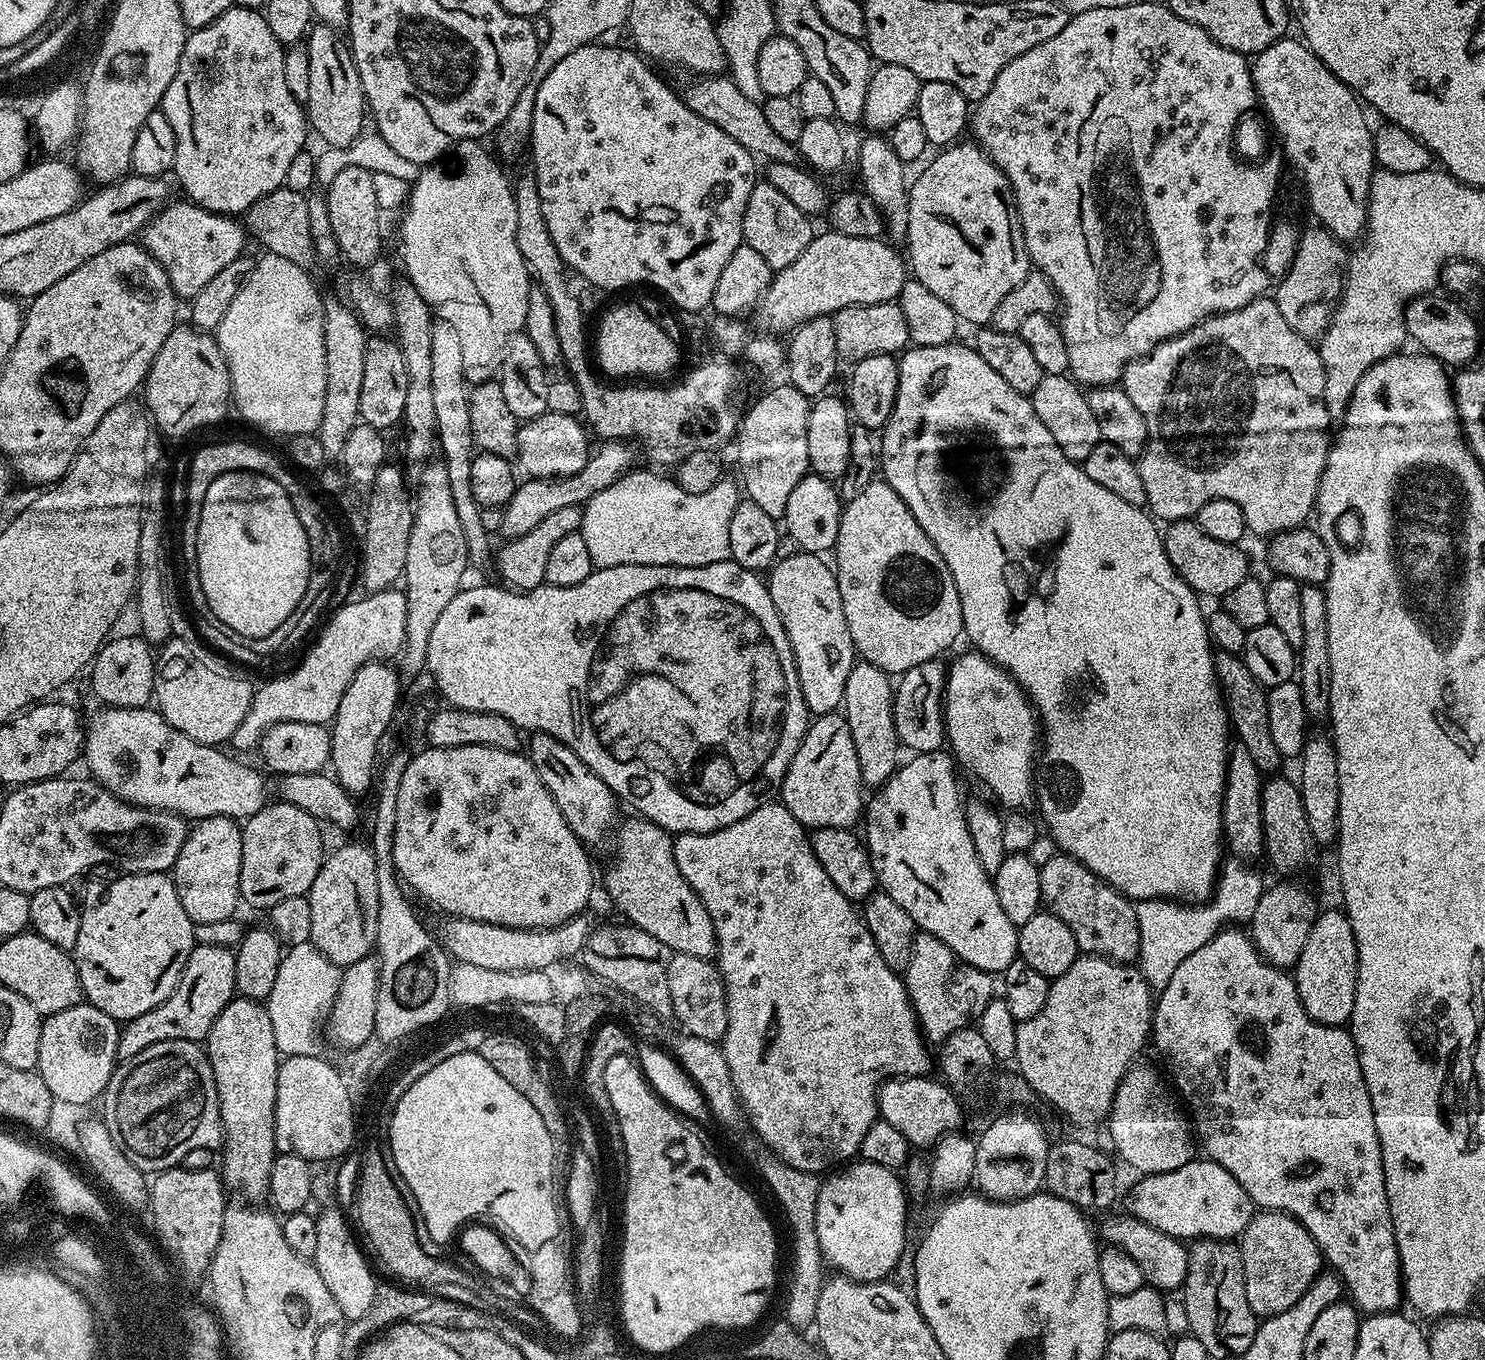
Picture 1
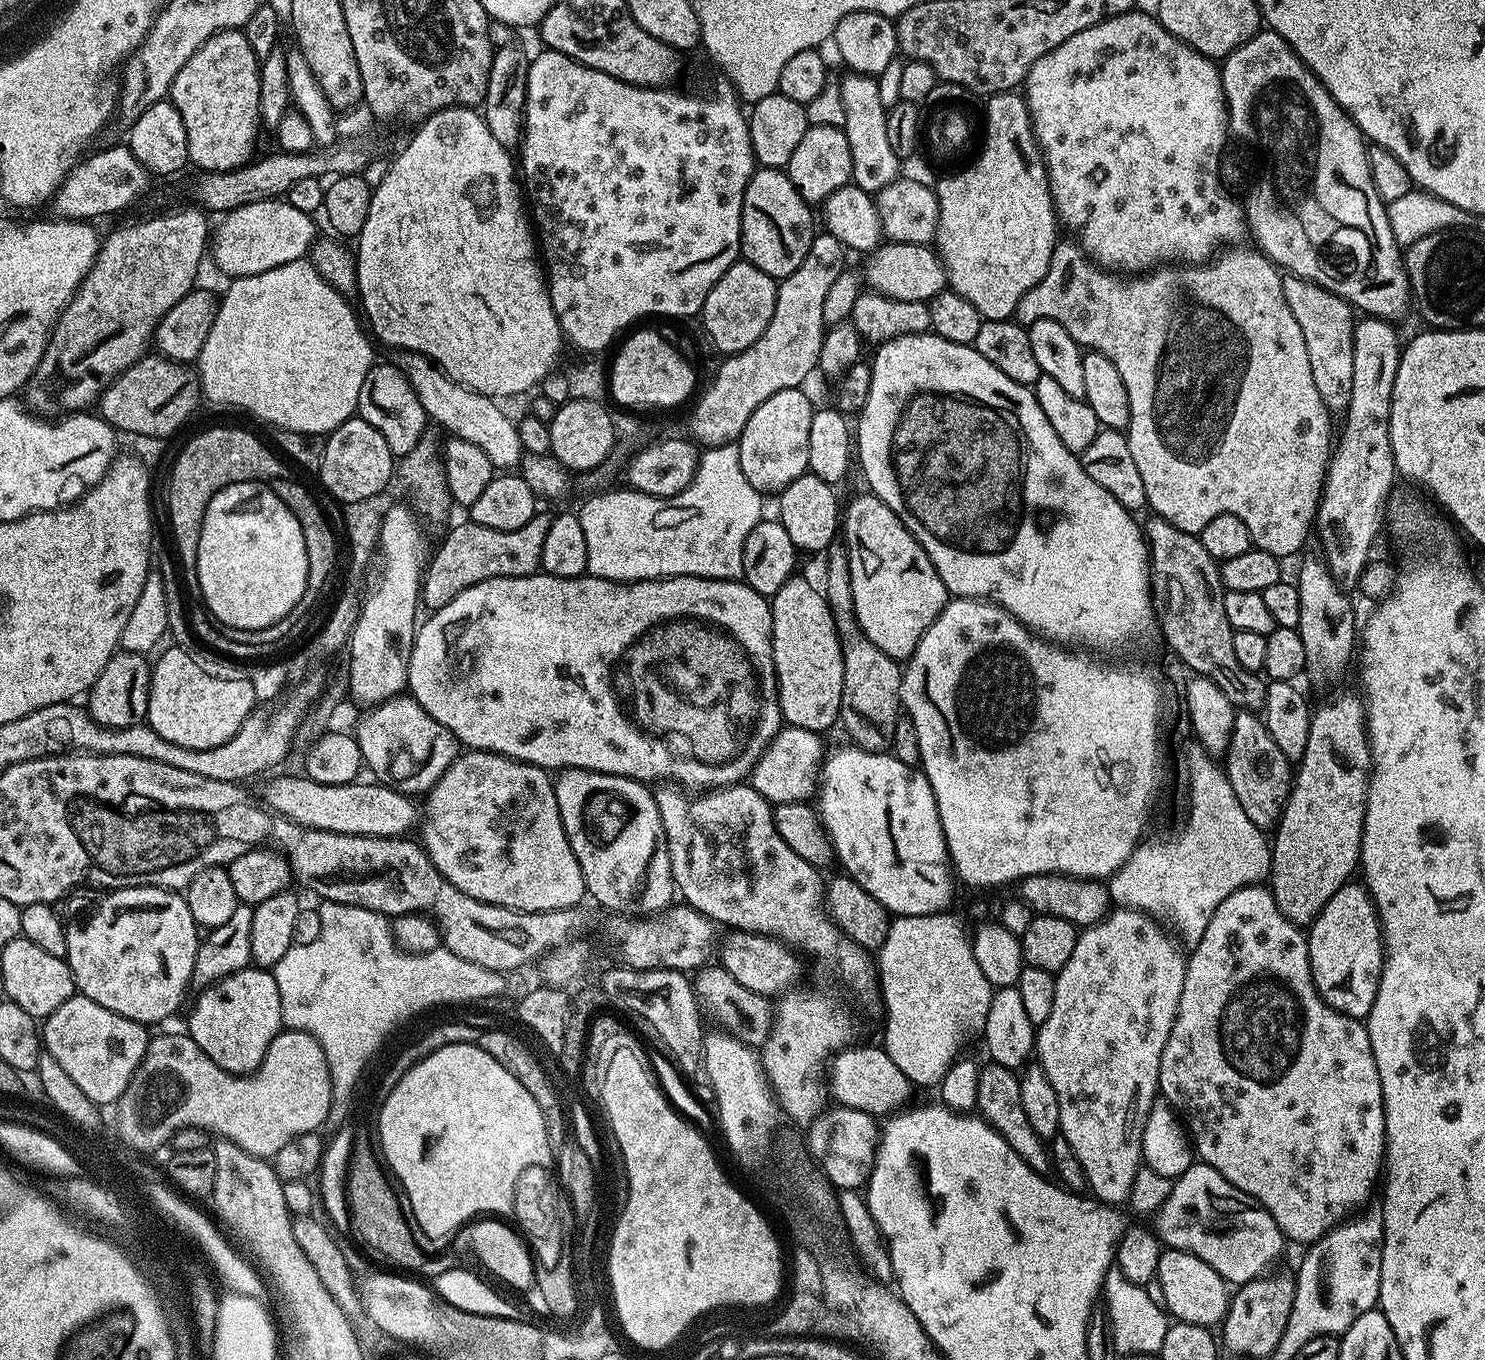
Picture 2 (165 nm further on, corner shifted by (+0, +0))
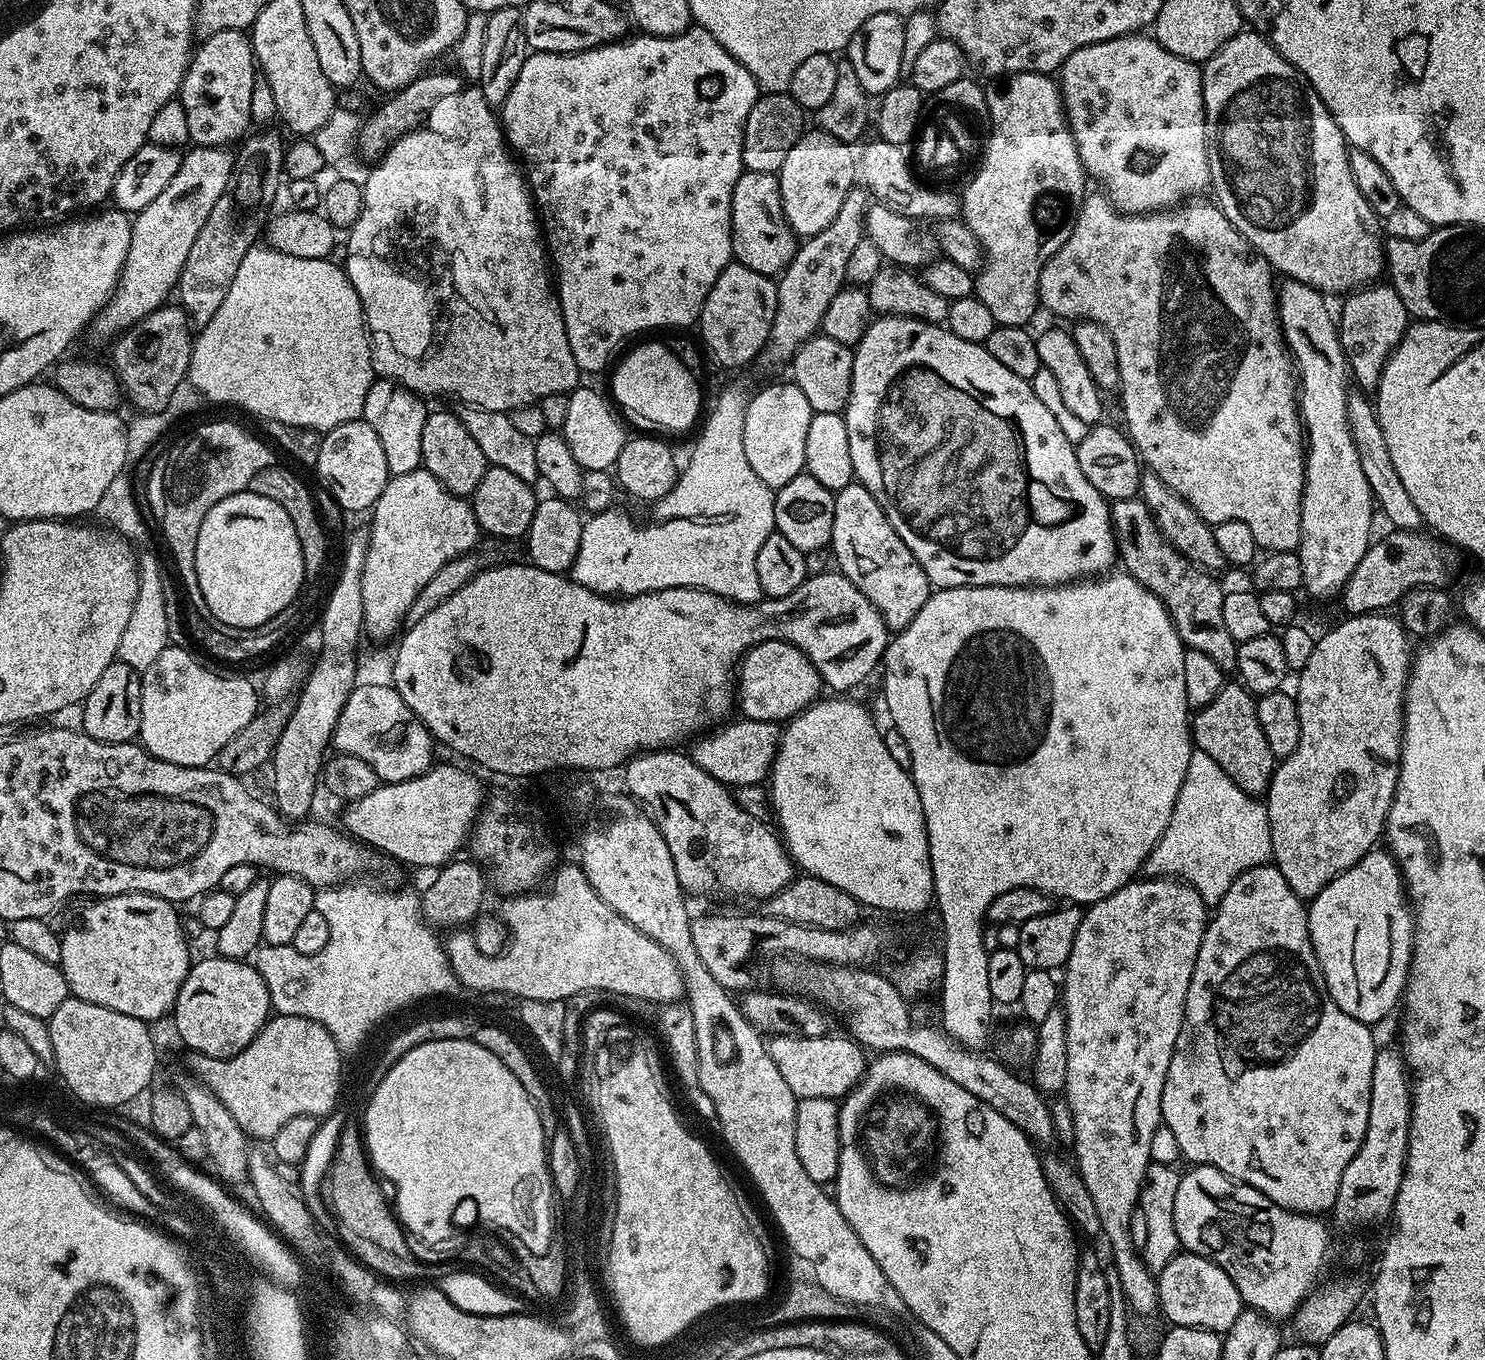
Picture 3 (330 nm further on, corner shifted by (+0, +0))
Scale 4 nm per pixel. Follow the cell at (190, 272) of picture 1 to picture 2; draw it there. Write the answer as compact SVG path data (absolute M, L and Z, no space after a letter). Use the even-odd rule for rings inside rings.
M280 198L238 206L233 212L223 213L219 220L220 225L215 225L210 236L210 256L228 278L262 274L286 262L303 260L318 234L312 221L315 219L309 213L294 210L294 206Z

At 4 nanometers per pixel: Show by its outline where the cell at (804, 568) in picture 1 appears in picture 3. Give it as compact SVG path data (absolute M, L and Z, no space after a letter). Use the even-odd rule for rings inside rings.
M764 640L748 649L738 665L739 672L741 713L750 720L787 722L821 695L820 671L802 650L785 640Z

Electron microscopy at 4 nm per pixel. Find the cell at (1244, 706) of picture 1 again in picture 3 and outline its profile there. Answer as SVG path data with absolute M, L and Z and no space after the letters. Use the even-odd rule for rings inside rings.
M1139 495L1111 501L1110 513L1112 536L1116 540L1119 563L1124 563L1121 564L1123 571L1130 573L1167 606L1185 649L1202 650L1202 654L1210 654L1210 658L1218 662L1225 674L1235 673L1237 641L1230 638L1230 630L1226 630L1222 618L1225 589L1220 588L1217 577L1191 564L1174 545L1169 544Z

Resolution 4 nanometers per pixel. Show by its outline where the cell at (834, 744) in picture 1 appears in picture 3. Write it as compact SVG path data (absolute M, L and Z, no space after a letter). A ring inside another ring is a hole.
M739 719L733 724L725 723L716 730L721 732L698 741L690 749L690 755L696 765L725 786L760 784L763 776L765 779L771 773L772 762L776 759L776 749L780 747L782 732L773 721Z

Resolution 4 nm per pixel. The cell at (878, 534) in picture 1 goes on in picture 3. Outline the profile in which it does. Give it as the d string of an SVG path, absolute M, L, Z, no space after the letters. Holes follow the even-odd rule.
M859 482L847 484L842 491L835 493L834 530L830 545L835 567L847 580L854 582L866 598L879 610L884 625L890 630L905 628L926 606L930 595L930 585L918 558L898 538L894 526L886 518L882 506Z

